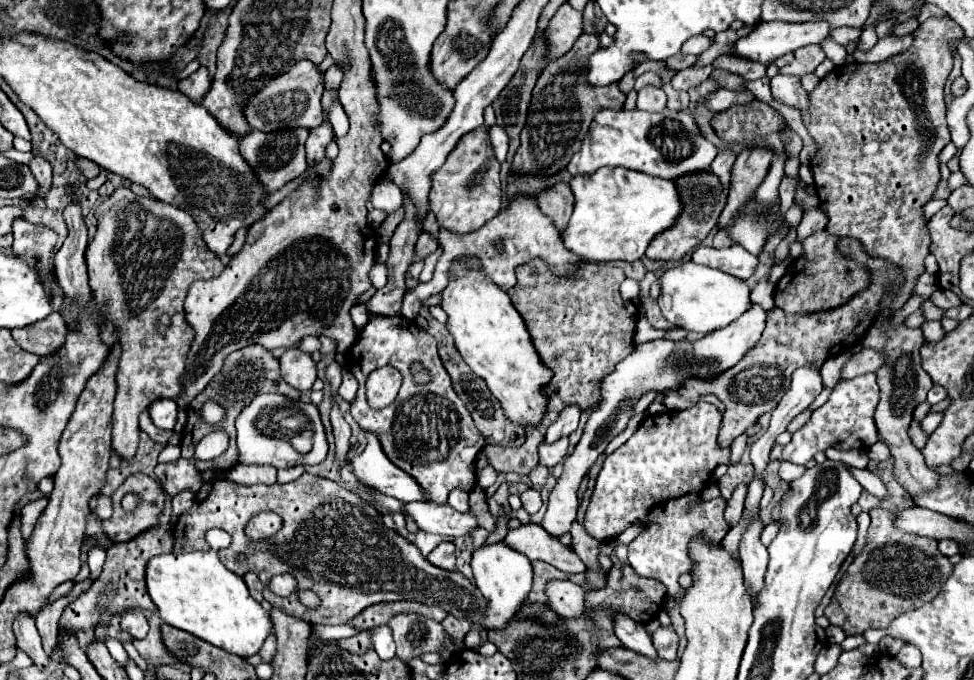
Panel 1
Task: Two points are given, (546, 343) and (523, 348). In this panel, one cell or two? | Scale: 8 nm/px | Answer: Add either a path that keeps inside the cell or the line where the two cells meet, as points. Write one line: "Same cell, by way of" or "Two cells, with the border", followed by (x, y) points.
Two cells, with the border (517, 309), (517, 312), (525, 321), (525, 326), (534, 340), (536, 351), (543, 359), (545, 366), (551, 367), (554, 370), (554, 378), (551, 383)

